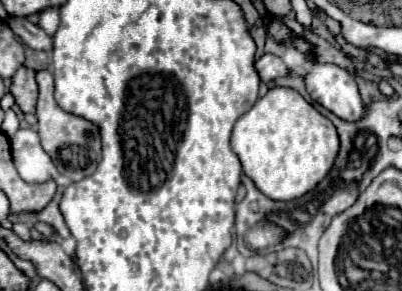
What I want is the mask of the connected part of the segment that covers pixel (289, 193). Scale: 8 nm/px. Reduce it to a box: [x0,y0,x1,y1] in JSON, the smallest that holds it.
[231,87,339,201]

